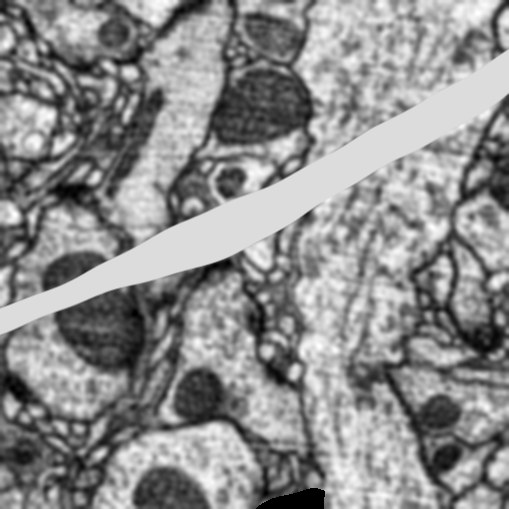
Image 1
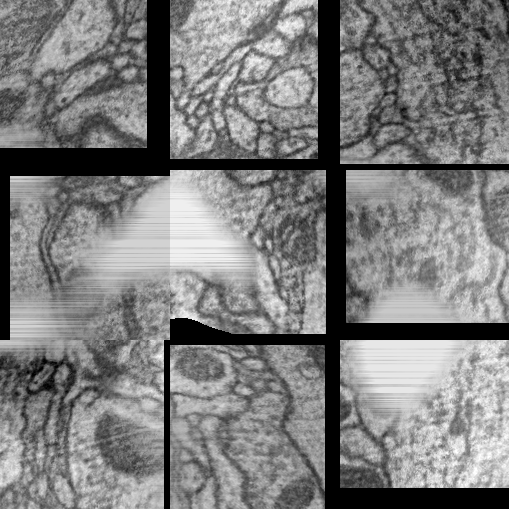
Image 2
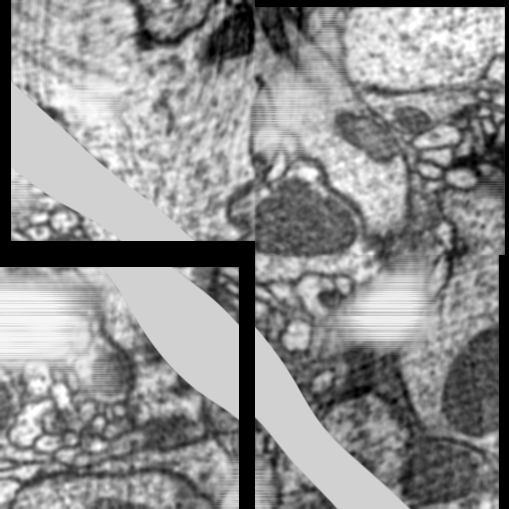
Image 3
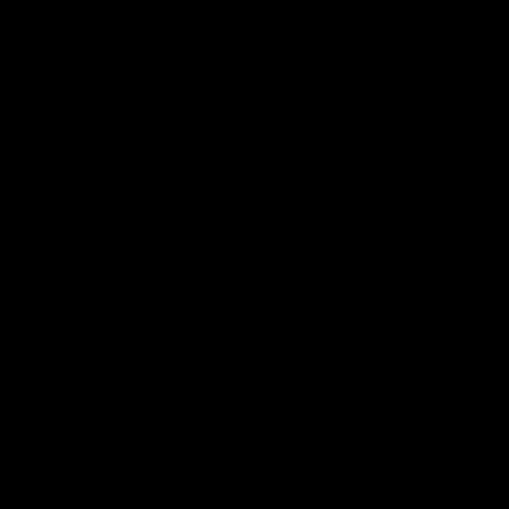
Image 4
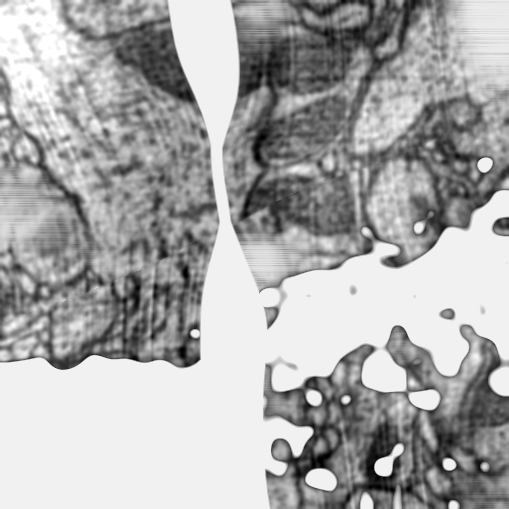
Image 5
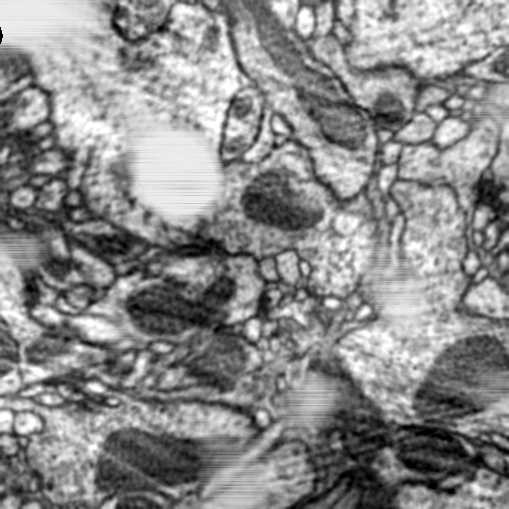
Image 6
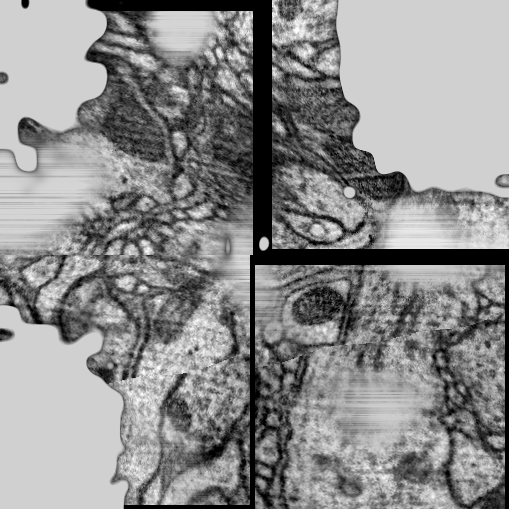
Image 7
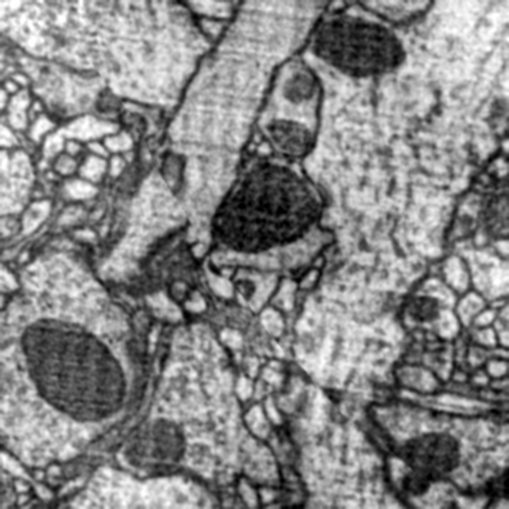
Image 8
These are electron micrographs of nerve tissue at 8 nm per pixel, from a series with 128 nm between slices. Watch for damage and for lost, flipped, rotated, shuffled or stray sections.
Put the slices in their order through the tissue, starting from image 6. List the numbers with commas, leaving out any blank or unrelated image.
6, 3, 8, 1, 5, 2, 7

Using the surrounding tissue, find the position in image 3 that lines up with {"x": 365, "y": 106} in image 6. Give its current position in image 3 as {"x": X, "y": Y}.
{"x": 380, "y": 109}

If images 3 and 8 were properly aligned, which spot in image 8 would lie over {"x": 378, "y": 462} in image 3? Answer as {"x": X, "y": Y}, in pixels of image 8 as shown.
{"x": 189, "y": 422}

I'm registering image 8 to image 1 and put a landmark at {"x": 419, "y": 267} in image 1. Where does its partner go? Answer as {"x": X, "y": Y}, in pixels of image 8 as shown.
{"x": 419, "y": 294}

